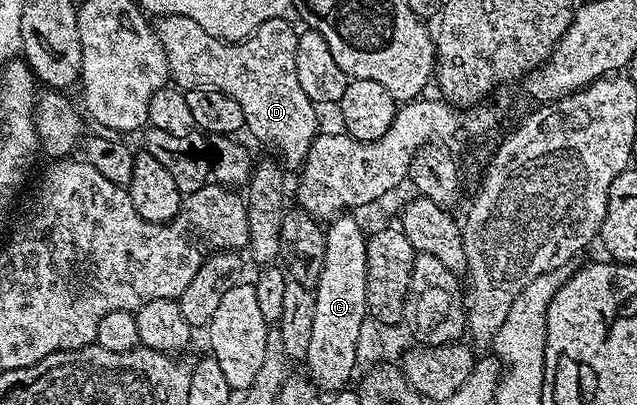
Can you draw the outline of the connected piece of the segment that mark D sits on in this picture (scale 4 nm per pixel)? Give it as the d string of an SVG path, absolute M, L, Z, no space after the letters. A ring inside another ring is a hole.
M163 16L156 21L155 31L159 42L163 46L163 54L167 54L167 66L169 67L169 79L181 90L219 90L227 94L227 98L235 98L239 102L239 110L243 110L245 128L257 140L266 140L274 148L276 159L286 169L297 170L305 163L307 154L311 150L311 142L319 135L317 128L318 105L314 104L307 94L303 94L303 86L299 86L299 73L295 71L295 50L297 49L298 29L289 25L288 19L272 19L271 22L263 22L253 31L248 40L226 42L216 40L199 22L182 16Z

